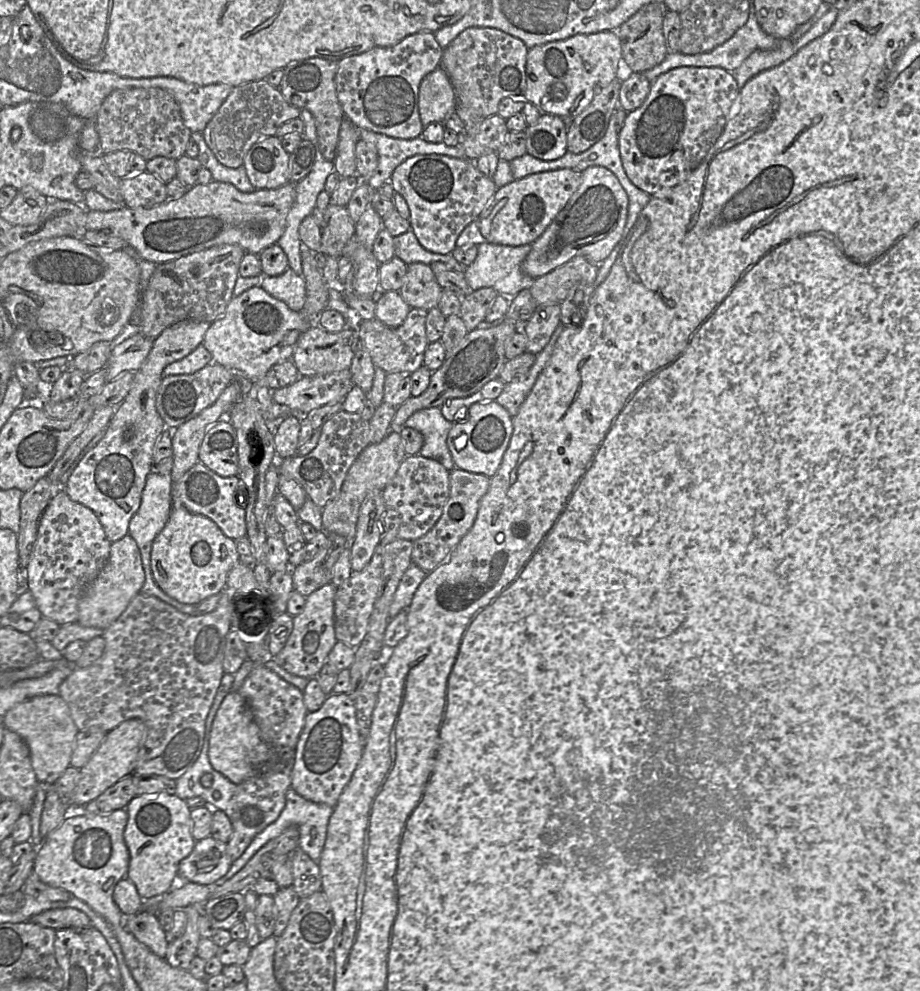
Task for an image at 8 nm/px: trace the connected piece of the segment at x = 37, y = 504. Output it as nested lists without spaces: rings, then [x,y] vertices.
[[[45,476],[39,479],[33,488],[24,492],[21,498],[20,530],[17,535],[19,563],[23,572],[32,555],[40,518],[58,490],[59,484],[53,483]]]

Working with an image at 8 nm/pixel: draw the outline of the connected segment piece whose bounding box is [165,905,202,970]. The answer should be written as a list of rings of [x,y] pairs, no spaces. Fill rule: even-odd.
[[[188,906],[186,912],[186,926],[181,936],[174,939],[167,946],[165,960],[175,968],[189,969],[193,958],[197,956],[197,947],[200,941],[198,919],[202,914],[200,906]]]

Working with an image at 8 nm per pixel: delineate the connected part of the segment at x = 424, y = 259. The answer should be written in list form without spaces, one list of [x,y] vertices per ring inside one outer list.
[[[407,232],[394,237],[394,254],[407,265],[421,262],[430,265],[433,262],[443,262],[458,272],[465,272],[467,266],[458,262],[452,254],[437,254],[426,250],[416,238],[414,232]]]

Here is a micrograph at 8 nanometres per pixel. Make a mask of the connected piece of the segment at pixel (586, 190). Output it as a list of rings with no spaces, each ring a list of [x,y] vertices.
[[[591,166],[582,172],[582,182],[564,208],[532,244],[522,271],[539,278],[576,256],[601,264],[622,239],[628,217],[628,196],[617,177],[607,168]]]

